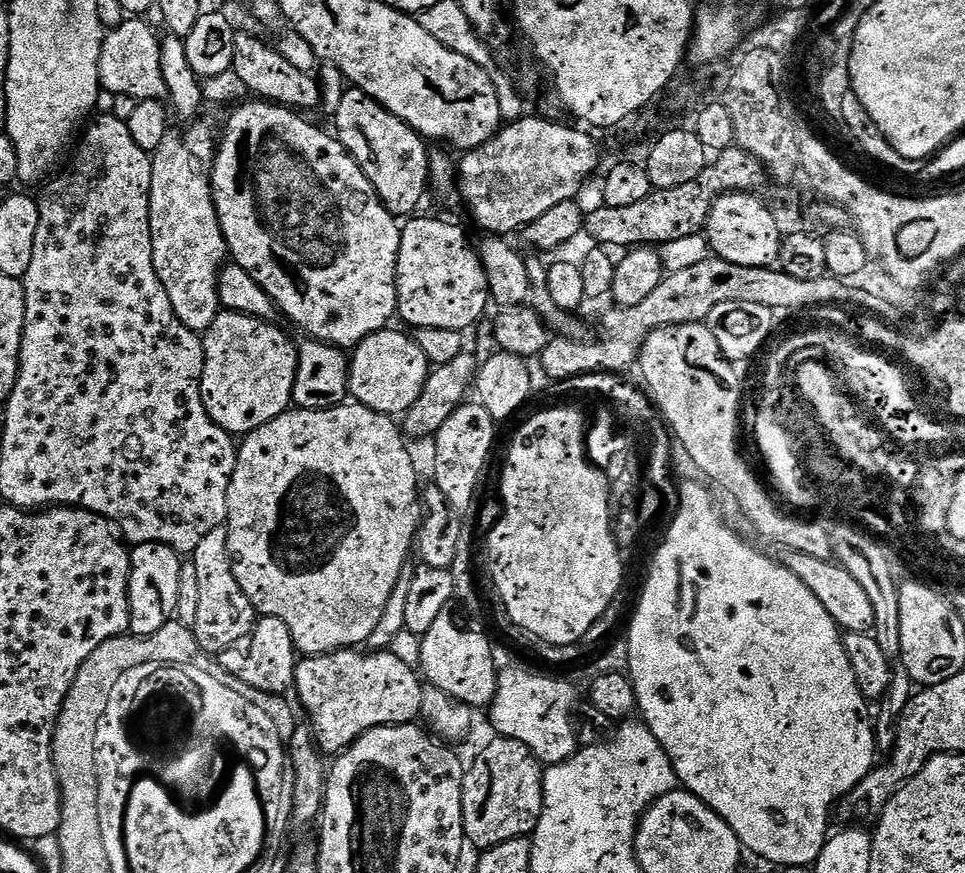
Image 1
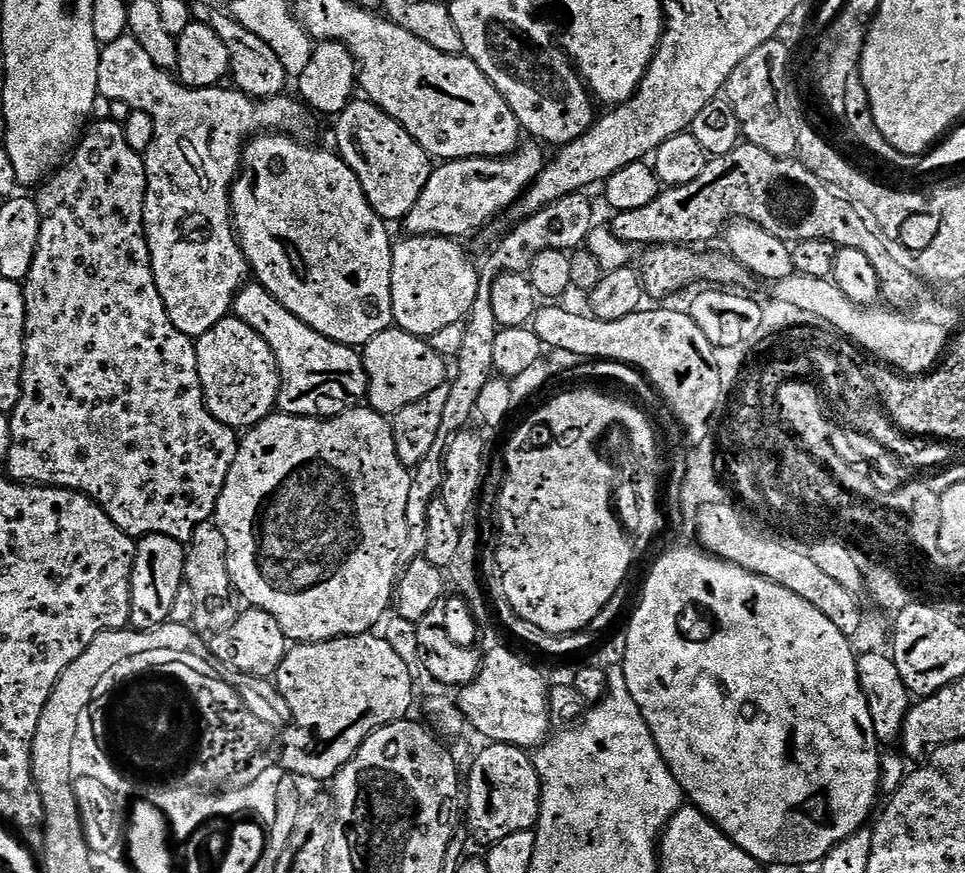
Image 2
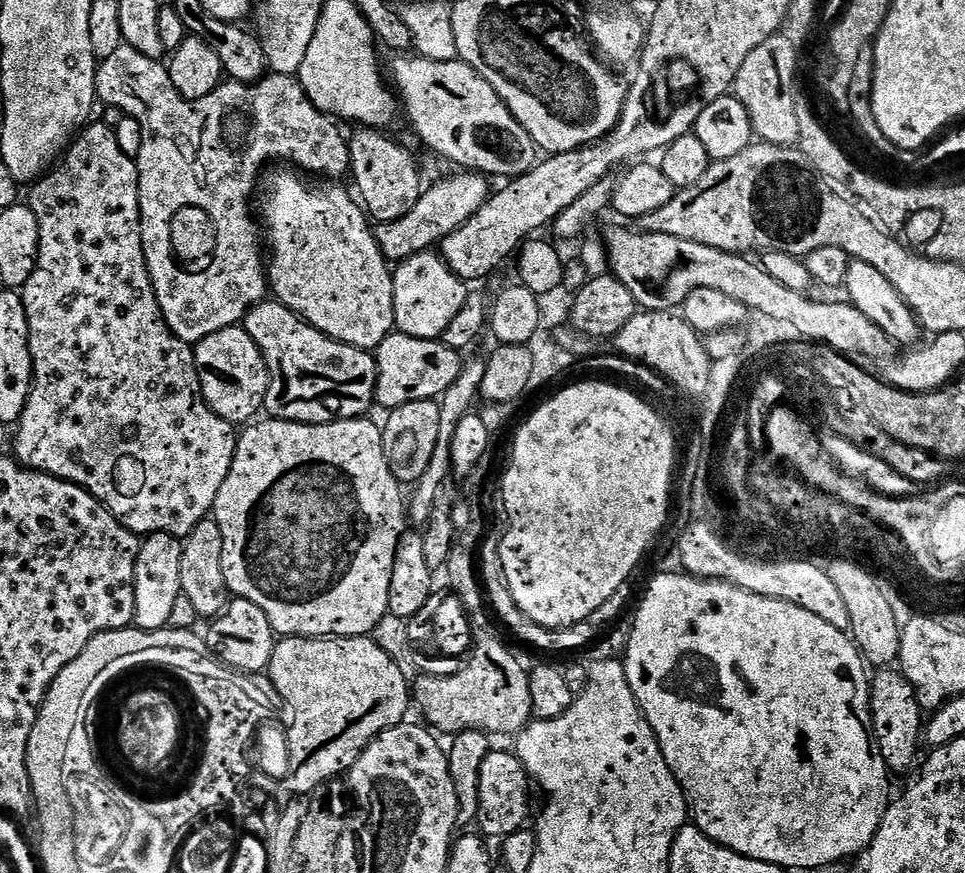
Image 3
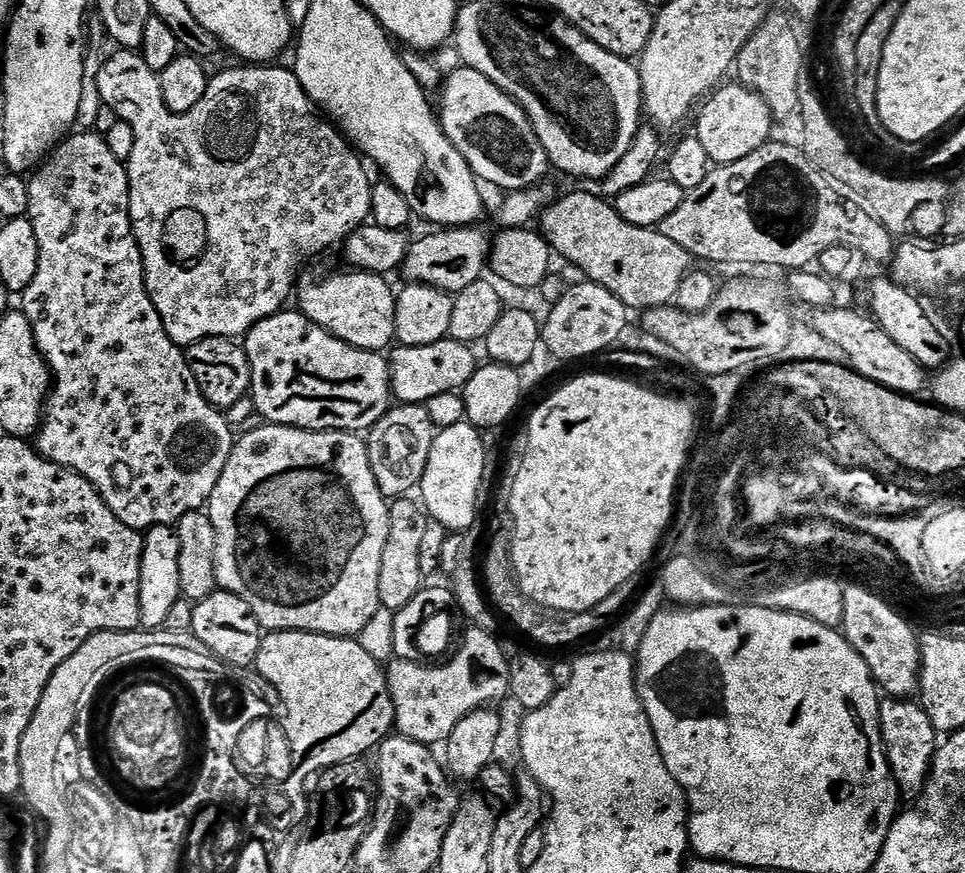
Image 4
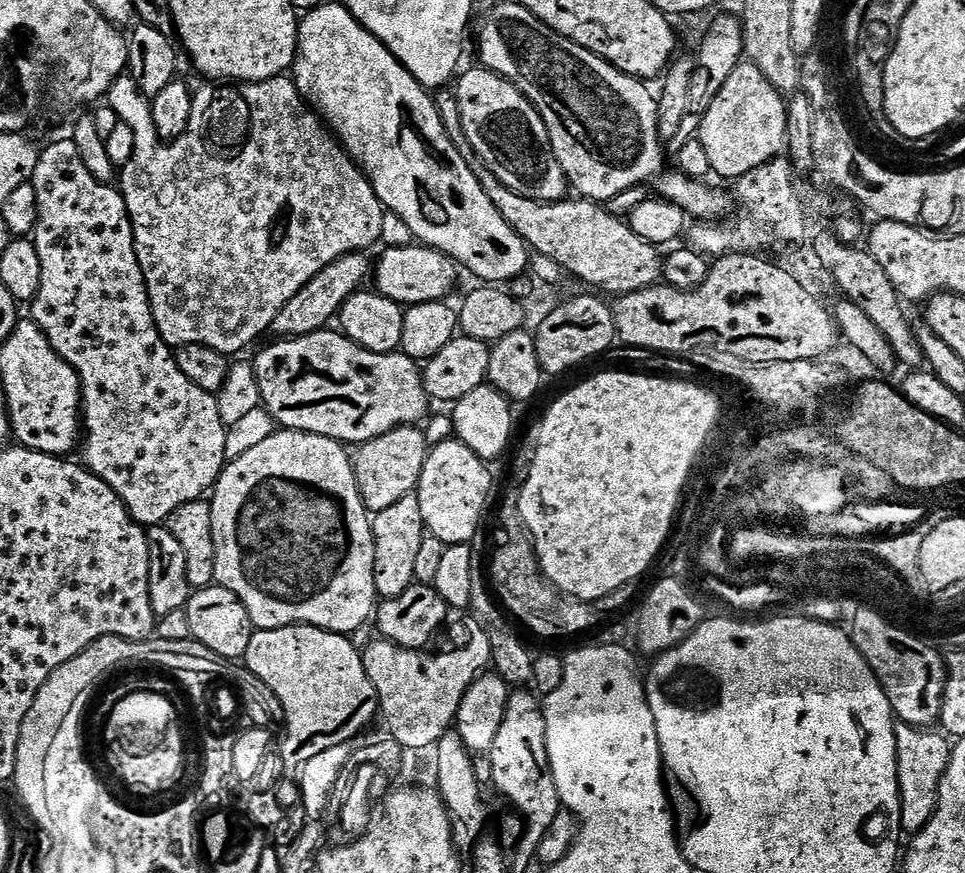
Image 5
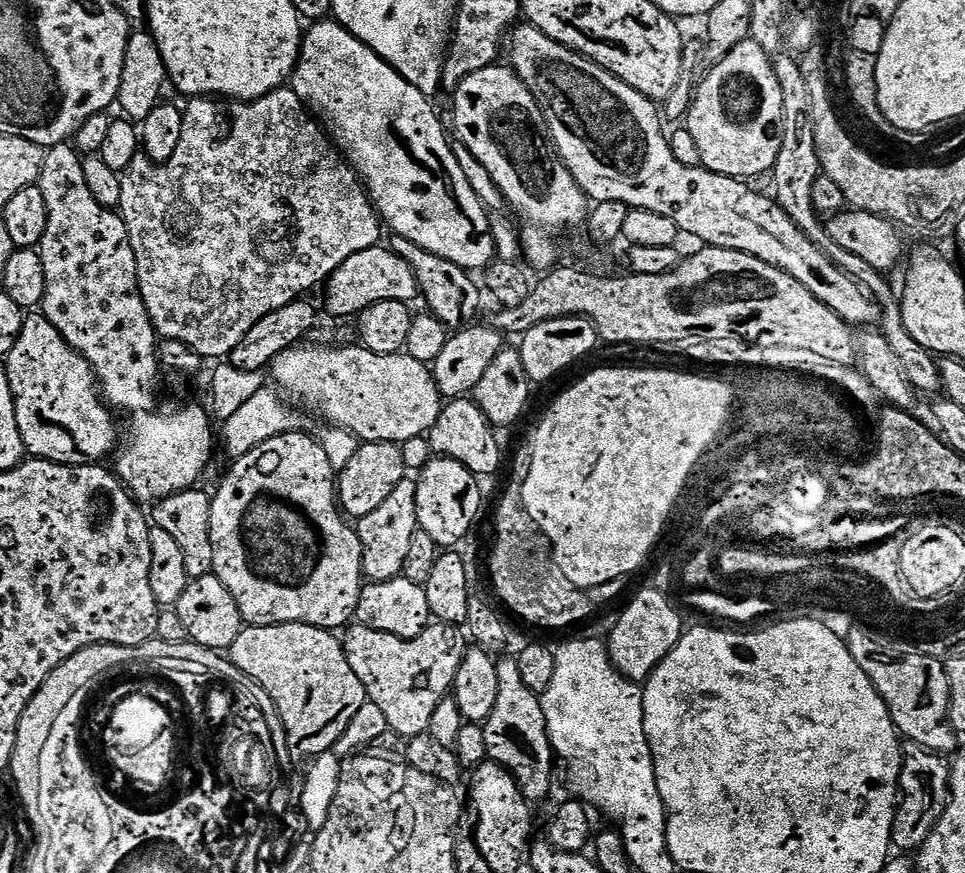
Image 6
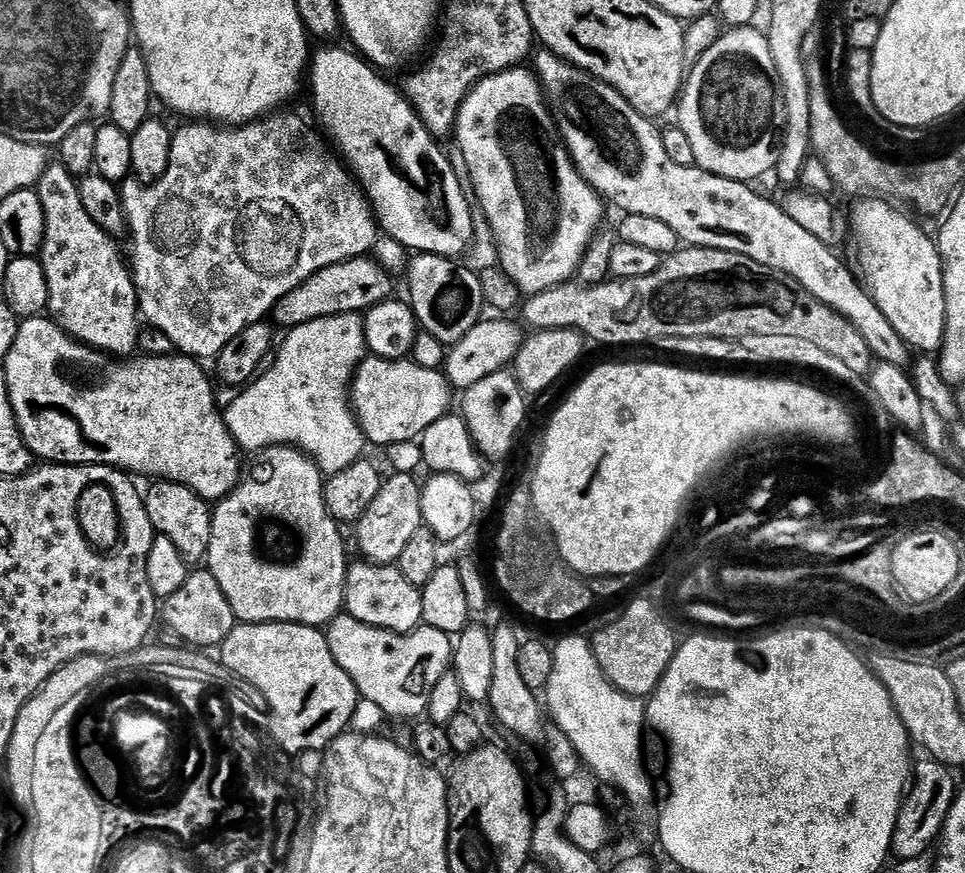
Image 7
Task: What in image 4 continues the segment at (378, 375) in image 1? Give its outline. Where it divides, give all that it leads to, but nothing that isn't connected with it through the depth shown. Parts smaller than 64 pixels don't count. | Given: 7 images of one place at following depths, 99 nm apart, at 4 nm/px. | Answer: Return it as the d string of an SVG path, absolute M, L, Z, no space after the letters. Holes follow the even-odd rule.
M451 338L439 340L430 346L393 347L392 356L390 355L393 397L401 405L427 405L428 400L442 395L443 392L452 392L455 388L456 391L463 389L478 367L478 359L476 360L472 351L469 345L460 344Z

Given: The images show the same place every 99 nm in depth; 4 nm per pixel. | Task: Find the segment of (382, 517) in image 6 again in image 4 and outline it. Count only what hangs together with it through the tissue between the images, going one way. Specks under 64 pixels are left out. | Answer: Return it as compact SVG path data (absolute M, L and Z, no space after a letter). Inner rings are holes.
M412 498L393 499L390 504L390 536L386 538L386 548L382 550L382 570L378 574L378 594L380 595L380 607L389 613L395 612L414 594L418 594L422 587L422 581L426 573L420 568L420 551L422 550L422 538L426 535L426 526L430 523L430 517L423 507Z

